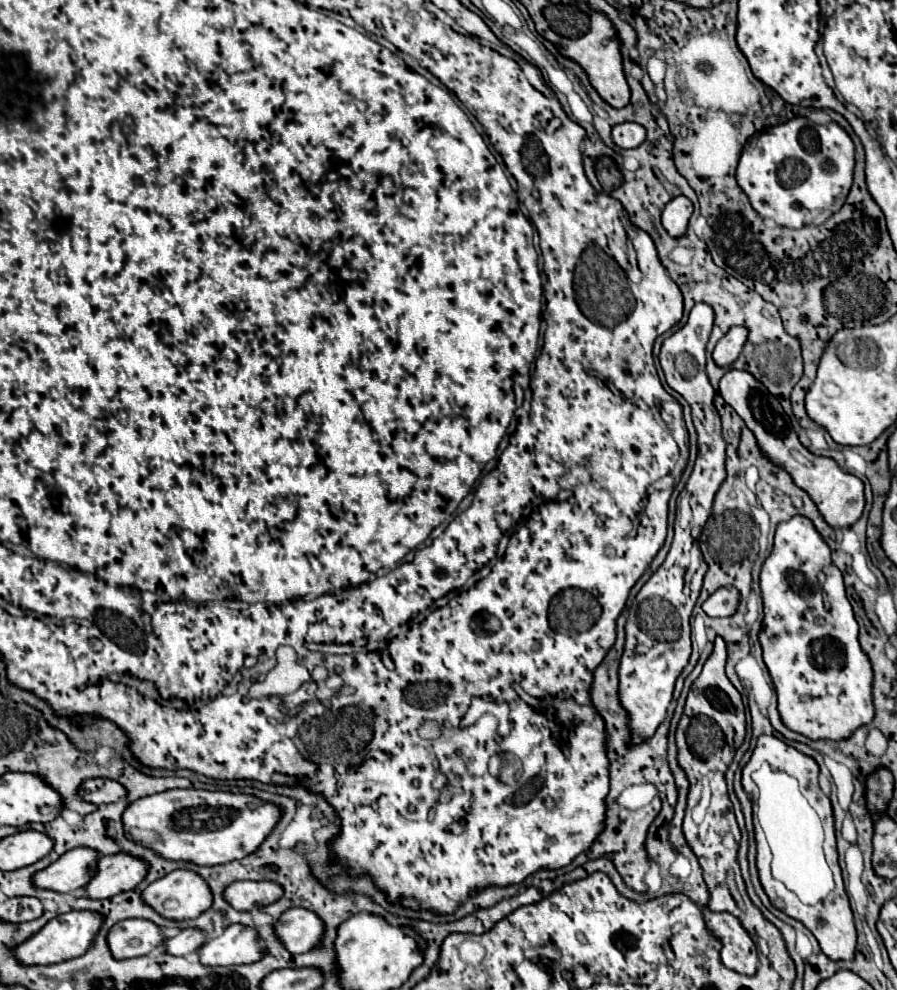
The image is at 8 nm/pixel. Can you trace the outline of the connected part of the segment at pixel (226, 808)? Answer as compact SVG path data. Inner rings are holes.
M175 788L175 790L165 790L161 794L145 796L145 798L131 802L125 808L121 820L123 820L125 832L129 828L143 828L143 830L151 830L151 832L159 834L159 840L153 844L147 844L147 848L151 848L153 852L157 852L159 856L163 856L167 860L175 860L175 862L185 860L195 866L215 866L215 864L227 864L231 860L245 858L247 854L255 852L259 848L259 844L269 836L273 826L277 824L279 814L281 812L277 806L263 802L255 796L247 796L247 794Z

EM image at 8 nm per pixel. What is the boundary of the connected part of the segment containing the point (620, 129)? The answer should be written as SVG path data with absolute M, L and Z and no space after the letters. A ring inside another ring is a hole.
M623 122L623 124L613 126L611 138L613 138L615 146L619 146L619 148L625 148L625 150L637 148L645 142L645 130L643 130L643 126L635 124L635 122Z

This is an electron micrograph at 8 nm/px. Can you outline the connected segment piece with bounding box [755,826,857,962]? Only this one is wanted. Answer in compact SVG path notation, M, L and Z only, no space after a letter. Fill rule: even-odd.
M755 826L755 840L757 840L757 870L759 870L759 880L761 886L765 890L765 894L769 896L771 904L775 908L779 908L781 912L785 912L787 916L803 922L803 926L807 930L811 930L811 934L817 938L821 952L829 958L829 960L853 960L855 956L855 944L857 944L857 932L855 932L855 922L853 922L853 912L849 908L849 898L841 880L841 868L835 866L835 890L825 898L825 902L821 902L821 906L803 906L799 902L799 898L795 898L795 894L791 894L781 882L773 880L771 874L767 874L767 870L771 870L771 850L767 850L767 840L763 838L763 830L759 830L759 826Z

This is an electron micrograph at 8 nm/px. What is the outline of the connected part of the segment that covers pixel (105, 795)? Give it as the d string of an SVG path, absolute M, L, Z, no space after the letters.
M107 778L85 780L85 782L79 786L79 796L81 796L85 802L91 802L91 804L117 802L117 800L123 798L125 794L127 794L127 790L123 790L123 786L119 786L119 782L107 780Z

